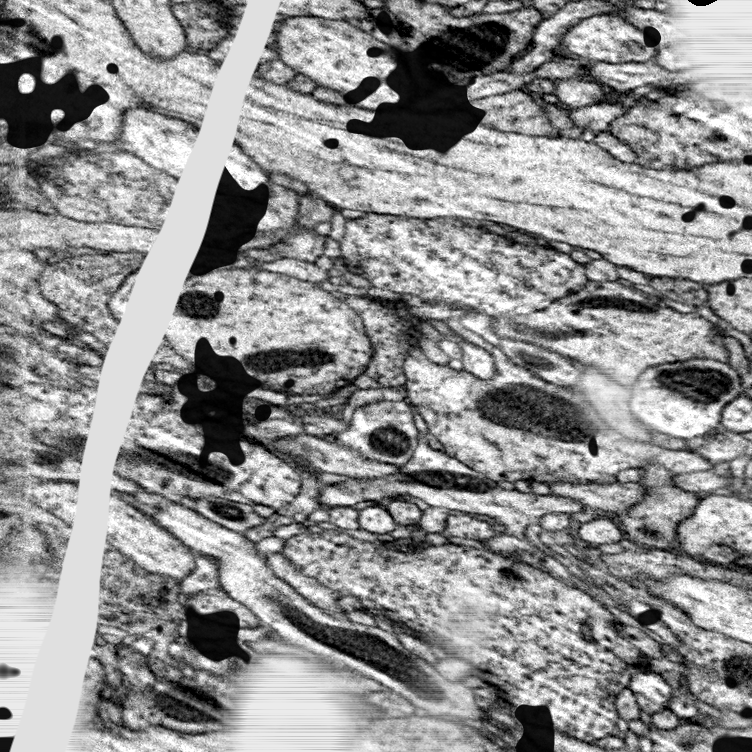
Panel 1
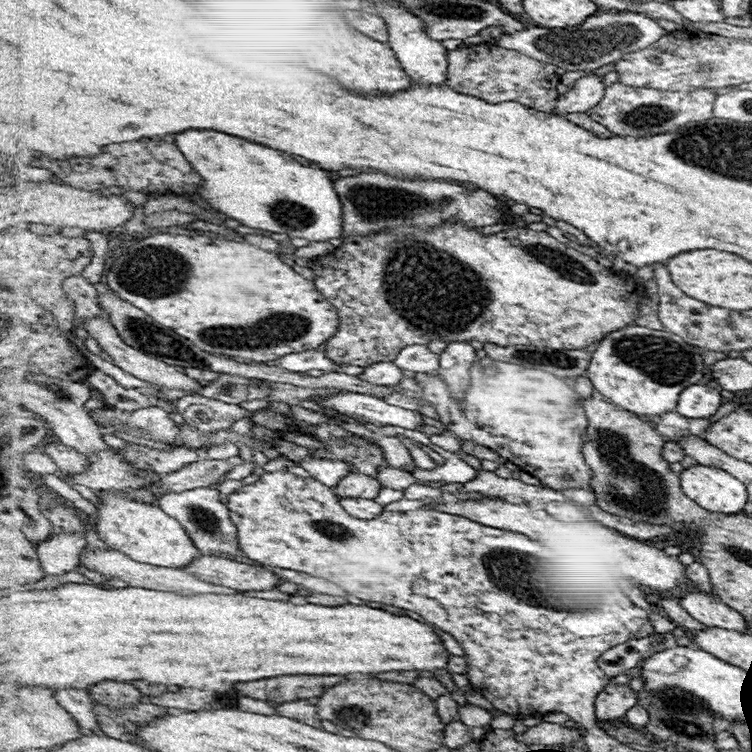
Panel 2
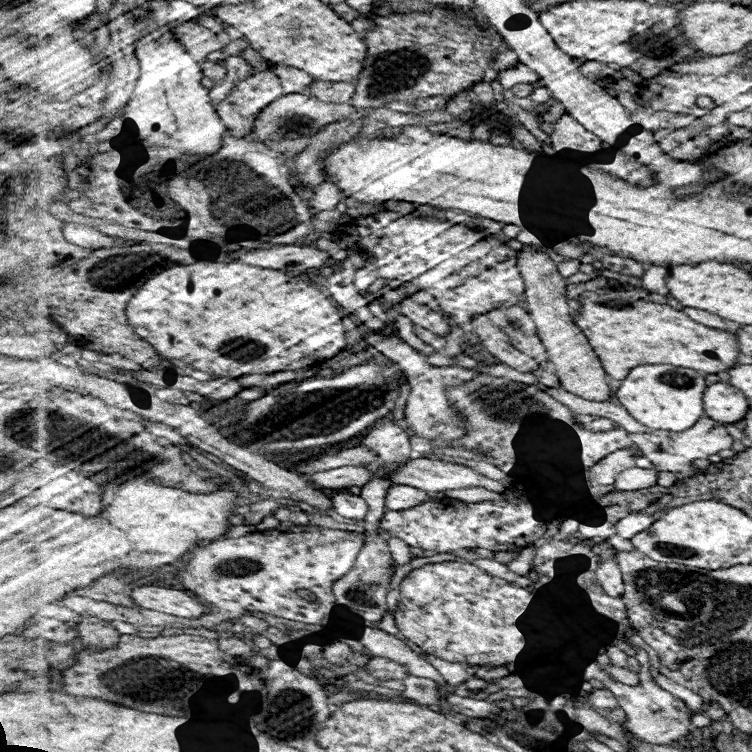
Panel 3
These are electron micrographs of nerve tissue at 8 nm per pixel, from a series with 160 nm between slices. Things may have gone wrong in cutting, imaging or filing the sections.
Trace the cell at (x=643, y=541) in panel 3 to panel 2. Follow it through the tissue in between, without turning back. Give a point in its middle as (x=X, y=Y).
(x=714, y=490)

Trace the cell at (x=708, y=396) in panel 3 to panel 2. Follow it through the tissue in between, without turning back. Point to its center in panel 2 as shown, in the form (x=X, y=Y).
(x=700, y=402)

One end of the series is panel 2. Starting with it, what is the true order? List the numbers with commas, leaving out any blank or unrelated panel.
2, 1, 3

